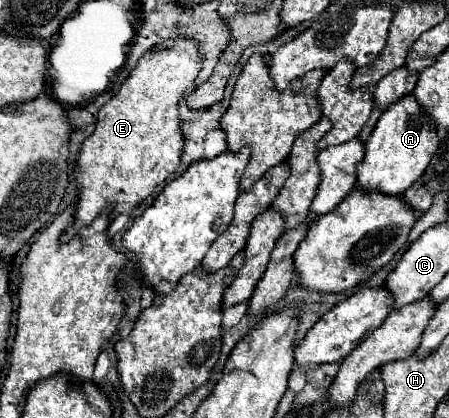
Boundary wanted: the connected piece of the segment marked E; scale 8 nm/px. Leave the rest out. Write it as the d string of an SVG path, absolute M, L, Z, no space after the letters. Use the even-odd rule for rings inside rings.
M177 37L173 39L173 45L169 47L153 47L149 49L135 65L131 75L123 81L121 89L109 99L97 115L97 125L95 131L83 141L77 165L75 165L75 179L79 187L79 203L75 211L75 223L71 229L81 229L83 225L89 225L97 213L103 209L111 207L113 213L111 217L117 217L139 203L145 201L153 193L153 189L161 183L167 181L169 175L173 175L179 167L183 147L185 147L185 137L181 131L179 123L179 101L183 99L185 91L193 85L197 79L199 71L203 67L203 59L199 53L199 47L193 39Z

